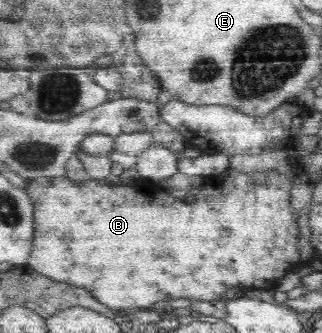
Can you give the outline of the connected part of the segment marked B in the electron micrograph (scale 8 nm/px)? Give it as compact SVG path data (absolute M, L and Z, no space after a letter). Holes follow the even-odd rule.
M291 148L288 149L289 155L295 159L294 170L289 170L284 173L281 171L251 171L249 173L235 172L228 168L223 175L221 185L212 185L209 188L209 201L207 198L198 198L189 204L183 200L173 199L169 195L143 195L147 191L151 191L151 187L143 186L140 188L130 189L123 187L116 183L102 183L93 180L87 180L81 184L75 184L69 181L65 176L61 177L39 177L35 180L28 181L25 185L25 190L28 193L29 199L33 204L33 227L34 238L32 250L29 255L28 265L37 273L50 277L55 281L64 281L77 287L89 290L89 293L103 305L111 309L119 311L132 311L135 309L151 308L154 303L159 301L169 302L171 299L179 299L180 297L189 298L191 301L213 301L222 299L229 287L239 287L243 285L250 288L257 289L271 289L273 283L284 277L287 272L295 270L295 265L302 259L299 256L299 246L297 246L298 237L298 215L293 214L289 210L289 191L293 189L293 181L301 173L305 173L299 169L299 159L301 156L296 155L296 151ZM127 193L137 193L135 199L127 197Z

